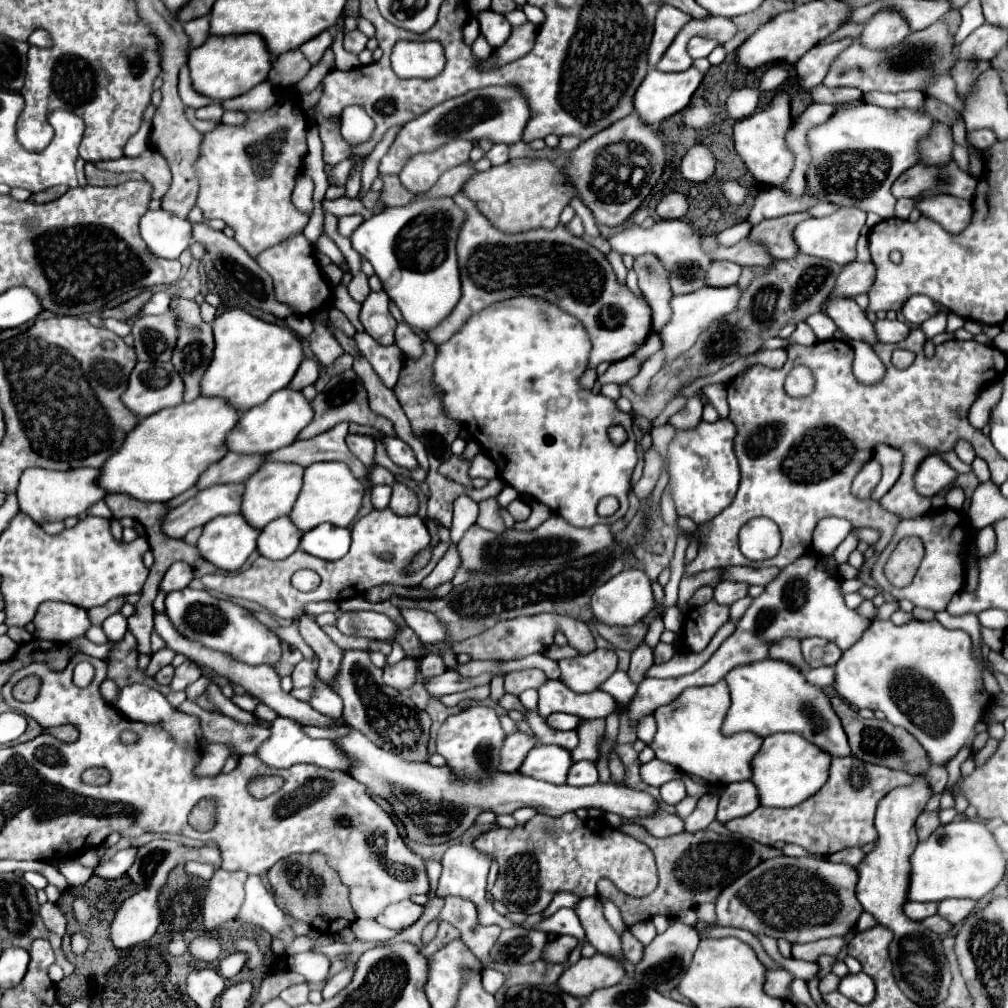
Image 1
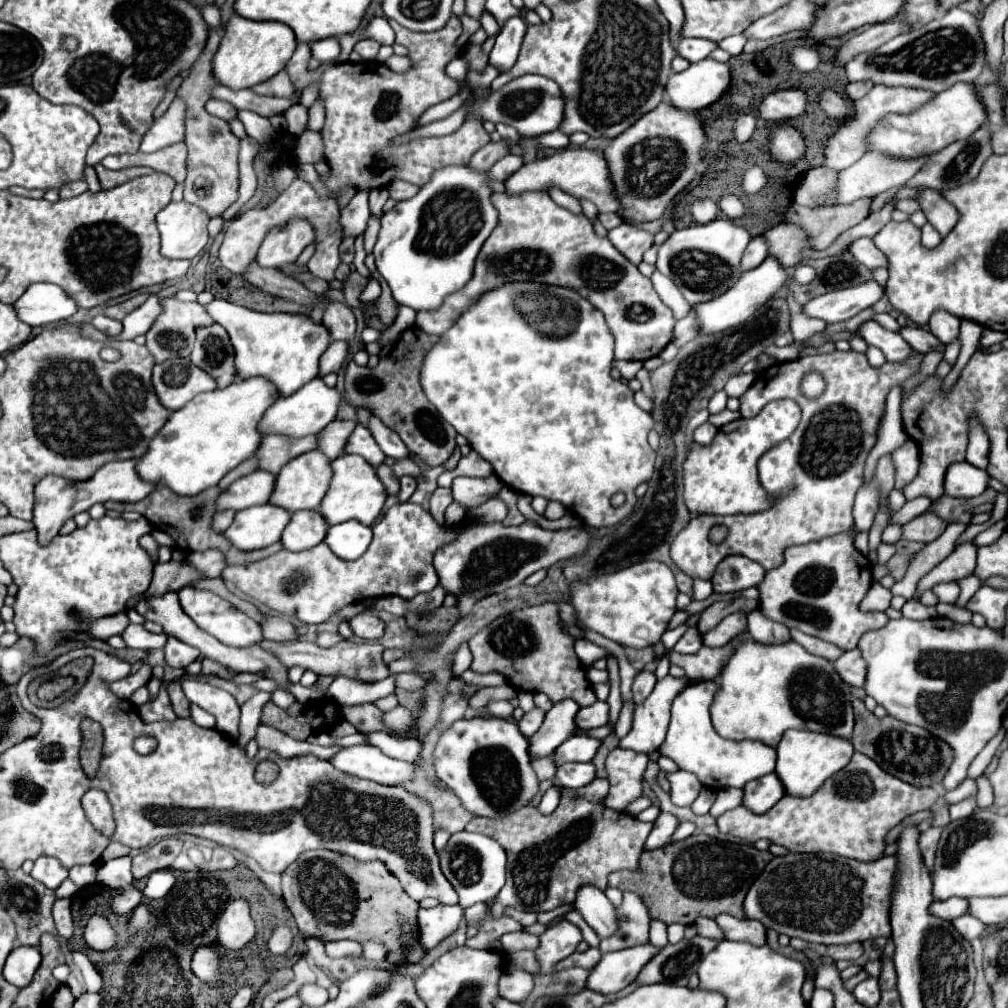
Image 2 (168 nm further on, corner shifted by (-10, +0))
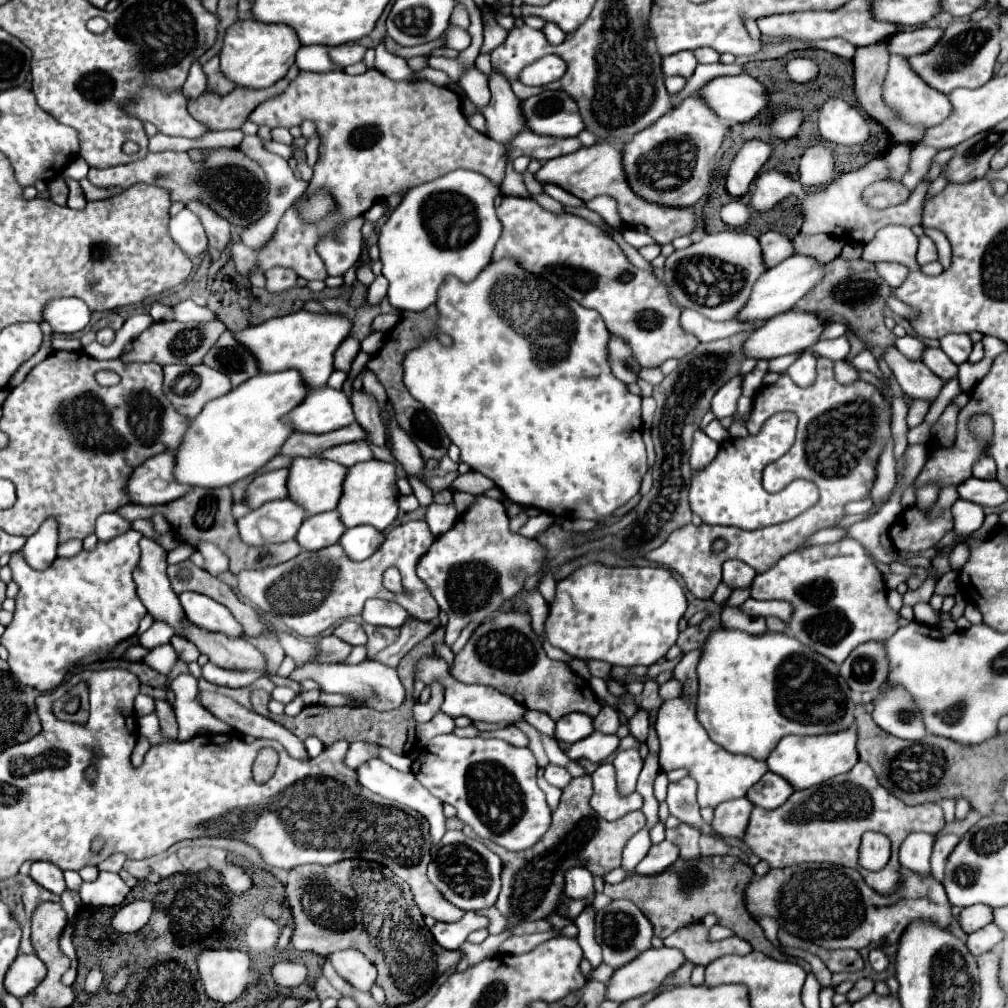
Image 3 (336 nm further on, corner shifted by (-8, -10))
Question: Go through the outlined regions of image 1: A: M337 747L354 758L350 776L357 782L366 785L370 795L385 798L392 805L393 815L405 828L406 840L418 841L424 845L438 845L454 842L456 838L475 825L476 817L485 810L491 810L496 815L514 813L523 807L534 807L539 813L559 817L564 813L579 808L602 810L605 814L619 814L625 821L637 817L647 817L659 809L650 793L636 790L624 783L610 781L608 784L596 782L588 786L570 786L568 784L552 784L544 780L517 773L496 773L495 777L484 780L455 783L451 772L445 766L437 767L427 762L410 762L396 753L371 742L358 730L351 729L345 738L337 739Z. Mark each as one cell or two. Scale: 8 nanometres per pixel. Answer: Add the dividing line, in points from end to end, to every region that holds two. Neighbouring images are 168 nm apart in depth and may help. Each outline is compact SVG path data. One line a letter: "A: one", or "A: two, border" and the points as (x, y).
A: one

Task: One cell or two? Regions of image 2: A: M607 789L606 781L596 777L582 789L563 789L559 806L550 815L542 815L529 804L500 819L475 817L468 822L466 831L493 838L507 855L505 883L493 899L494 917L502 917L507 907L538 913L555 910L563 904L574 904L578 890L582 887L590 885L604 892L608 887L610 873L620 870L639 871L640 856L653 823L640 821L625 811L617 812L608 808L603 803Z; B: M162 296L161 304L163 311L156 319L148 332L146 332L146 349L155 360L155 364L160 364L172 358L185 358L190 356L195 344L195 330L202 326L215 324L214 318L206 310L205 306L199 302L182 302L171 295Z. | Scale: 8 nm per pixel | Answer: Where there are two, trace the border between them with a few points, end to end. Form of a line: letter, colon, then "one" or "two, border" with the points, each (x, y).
A: one
B: one

